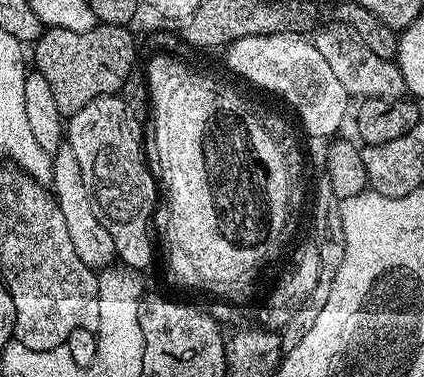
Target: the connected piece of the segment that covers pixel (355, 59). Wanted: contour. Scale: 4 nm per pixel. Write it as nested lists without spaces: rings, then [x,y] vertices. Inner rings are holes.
[[[330,25],[323,31],[320,29],[314,35],[313,41],[317,52],[325,56],[329,68],[337,75],[337,80],[341,80],[341,88],[345,88],[348,96],[355,100],[364,98],[399,100],[407,94],[405,76],[401,76],[398,65],[392,59],[382,58],[376,56],[374,52],[369,52],[369,48],[365,48],[363,41],[356,38],[355,33],[347,29],[346,25]]]

